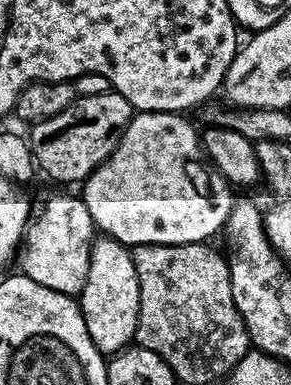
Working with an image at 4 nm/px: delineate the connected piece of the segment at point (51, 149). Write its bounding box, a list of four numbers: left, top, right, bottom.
[27,89,134,184]

